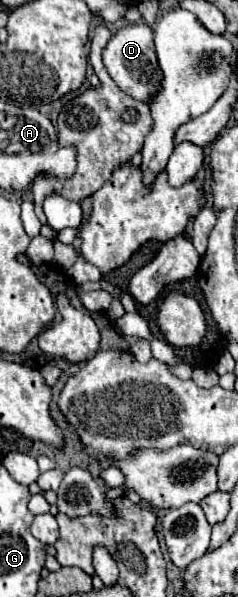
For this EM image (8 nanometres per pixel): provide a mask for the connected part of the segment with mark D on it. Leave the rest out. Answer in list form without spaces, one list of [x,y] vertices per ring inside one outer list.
[[[132,24],[120,28],[116,34],[112,34],[110,42],[106,44],[102,58],[112,80],[128,96],[134,96],[136,100],[148,104],[150,96],[158,92],[158,84],[162,84],[162,68],[158,68],[158,58],[154,52],[154,32],[148,24]]]

